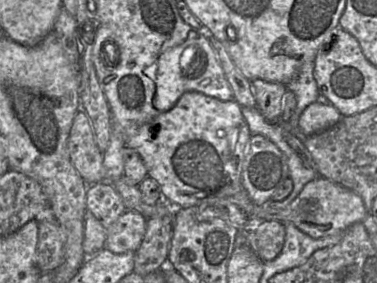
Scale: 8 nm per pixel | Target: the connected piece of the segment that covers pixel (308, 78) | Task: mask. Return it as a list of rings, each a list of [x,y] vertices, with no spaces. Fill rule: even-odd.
[[[314,61],[303,64],[303,66],[301,67],[297,76],[287,85],[287,89],[290,89],[294,92],[297,103],[296,103],[296,108],[294,110],[294,113],[291,116],[290,120],[284,124],[292,125],[293,127],[297,127],[299,117],[300,117],[301,113],[303,112],[303,110],[309,104],[317,101],[318,95],[319,95],[319,90],[318,90],[318,86],[317,86],[317,83],[314,78],[313,70],[314,70]]]

